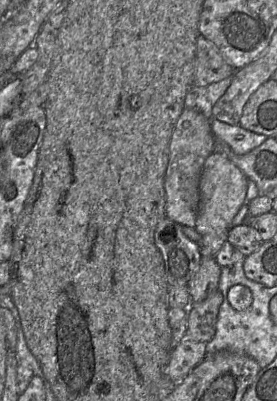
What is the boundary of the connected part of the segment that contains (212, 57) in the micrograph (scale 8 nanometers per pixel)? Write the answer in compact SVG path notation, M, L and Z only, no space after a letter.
M199 35L196 47L195 85L206 86L232 77L235 69L224 59L214 43Z

